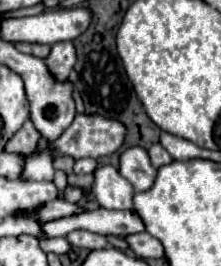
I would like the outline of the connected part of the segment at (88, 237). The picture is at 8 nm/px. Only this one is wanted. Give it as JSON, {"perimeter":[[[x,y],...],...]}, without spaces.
{"perimeter":[[[75,230],[67,236],[69,244],[71,246],[77,246],[77,248],[89,248],[89,250],[95,250],[95,248],[105,248],[107,246],[107,240],[99,234],[93,234],[93,232],[87,232],[87,230]]]}

